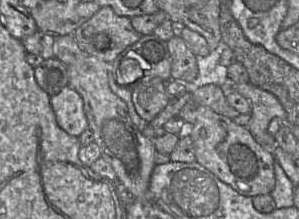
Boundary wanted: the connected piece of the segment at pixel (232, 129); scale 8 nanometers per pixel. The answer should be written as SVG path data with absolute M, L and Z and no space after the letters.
M201 106L196 122L185 134L189 134L193 142L195 161L235 191L251 198L272 192L275 186L275 158L255 141L246 126Z

